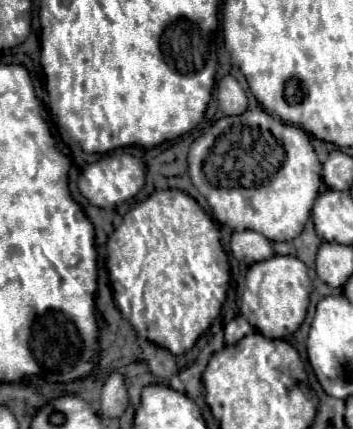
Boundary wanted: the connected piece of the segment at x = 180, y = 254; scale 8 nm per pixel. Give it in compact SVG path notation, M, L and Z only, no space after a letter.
M159 191L125 213L123 223L109 235L107 269L113 297L121 314L144 337L171 353L189 351L199 335L219 316L231 279L229 261L220 243L219 225L183 191Z

